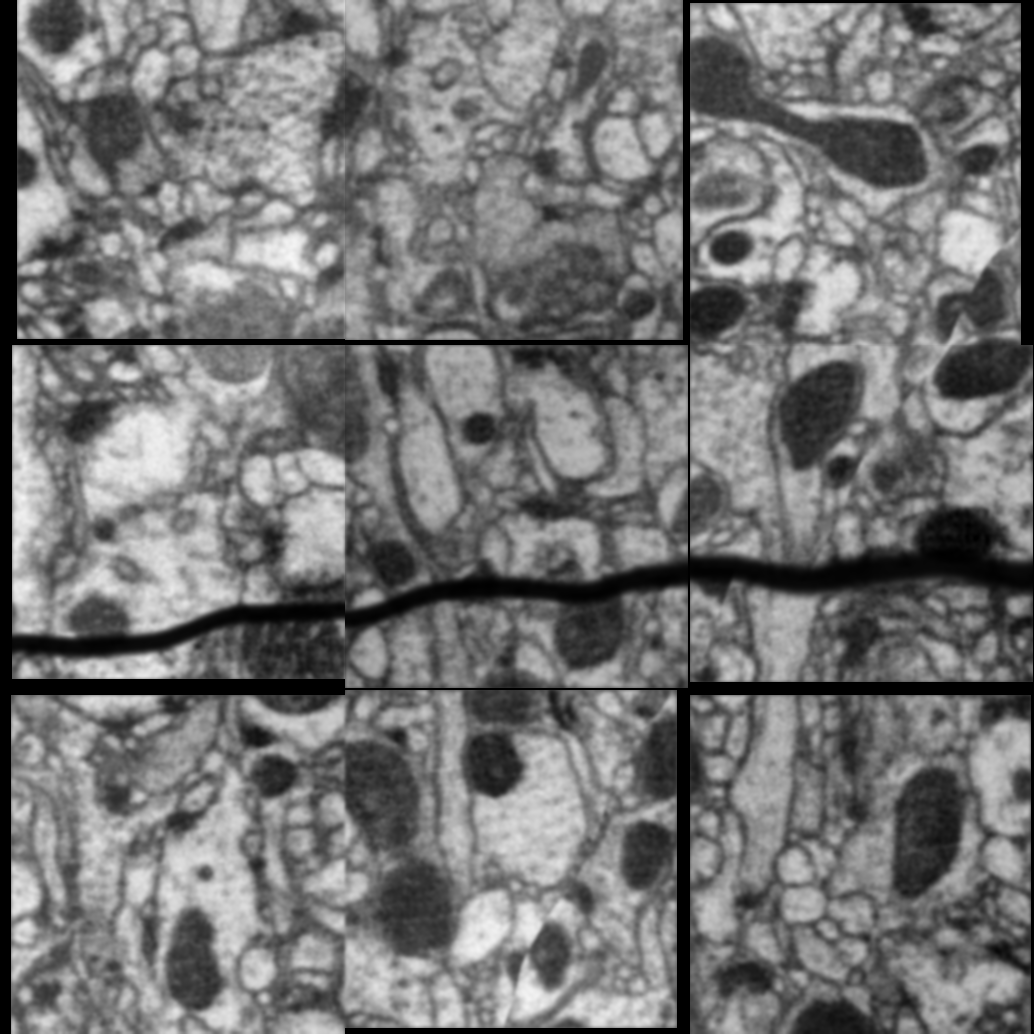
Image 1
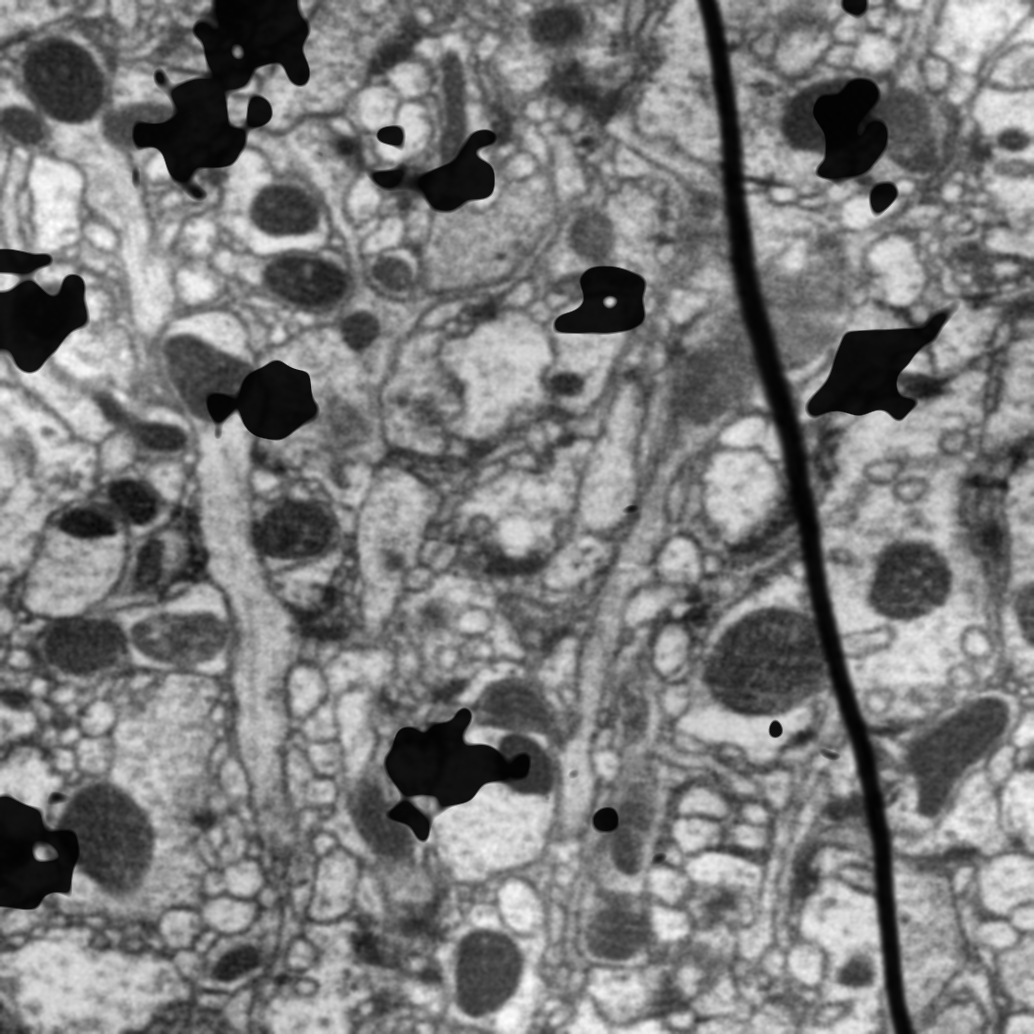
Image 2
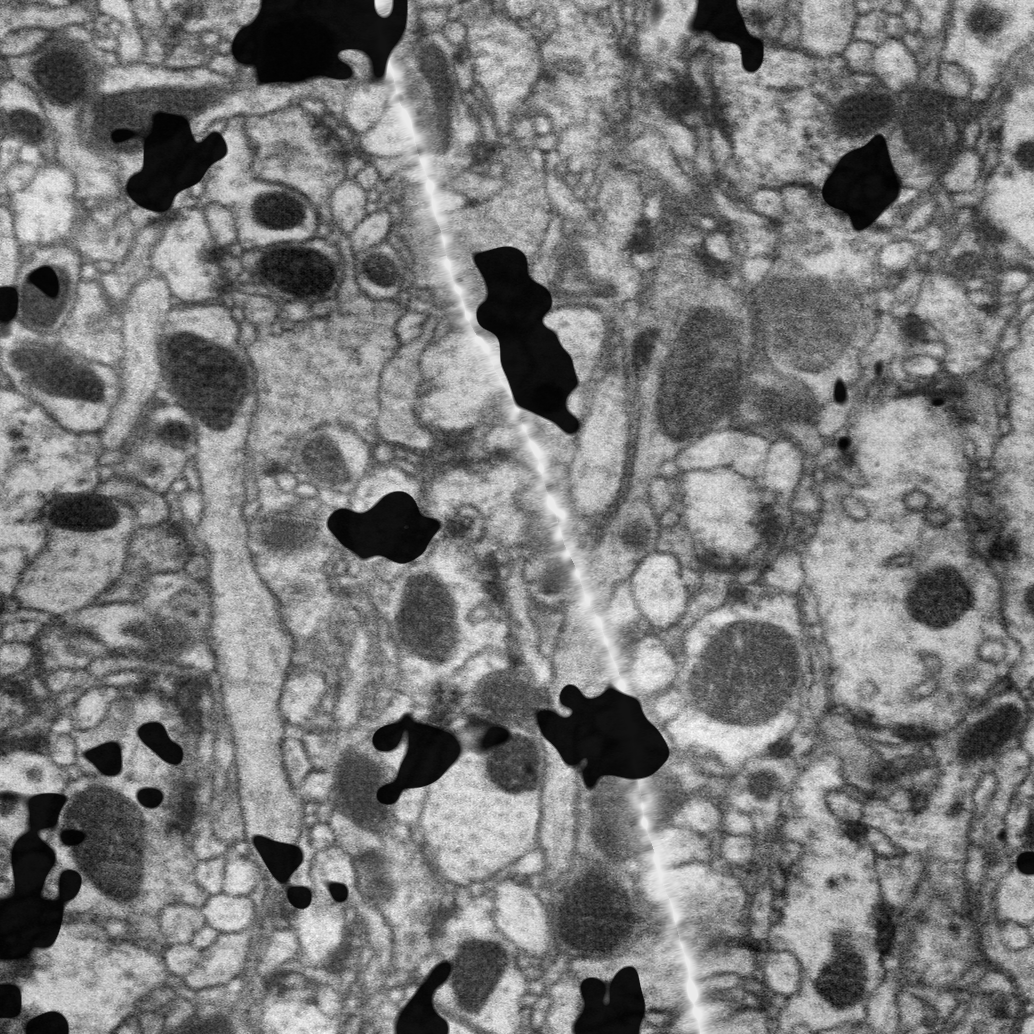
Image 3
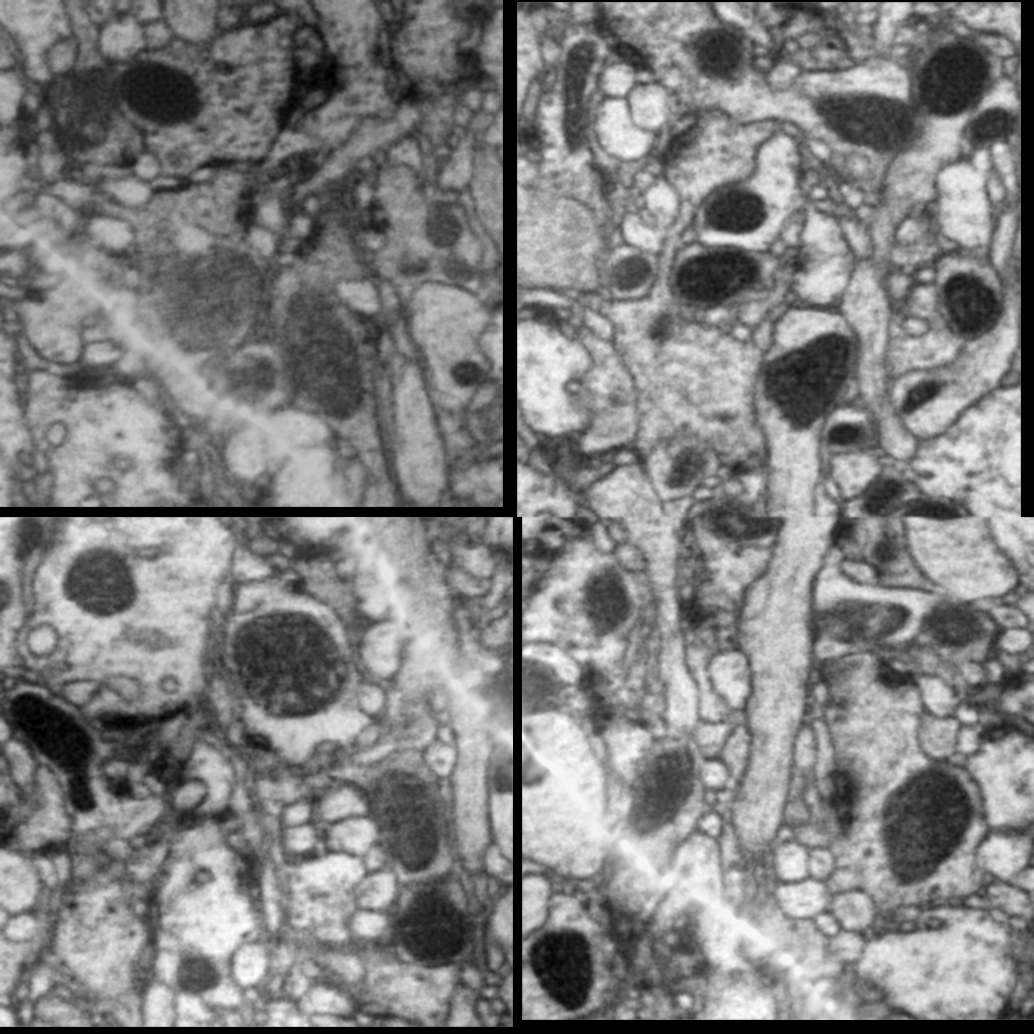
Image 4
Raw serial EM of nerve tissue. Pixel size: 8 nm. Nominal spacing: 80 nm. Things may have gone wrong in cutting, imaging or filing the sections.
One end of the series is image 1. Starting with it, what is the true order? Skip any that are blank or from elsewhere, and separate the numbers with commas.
1, 3, 4, 2

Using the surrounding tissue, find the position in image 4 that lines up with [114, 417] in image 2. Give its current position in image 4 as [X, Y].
[903, 413]

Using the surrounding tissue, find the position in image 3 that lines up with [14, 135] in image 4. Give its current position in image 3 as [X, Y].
[1002, 157]

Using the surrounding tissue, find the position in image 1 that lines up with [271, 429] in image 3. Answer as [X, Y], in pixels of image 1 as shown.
[753, 470]

